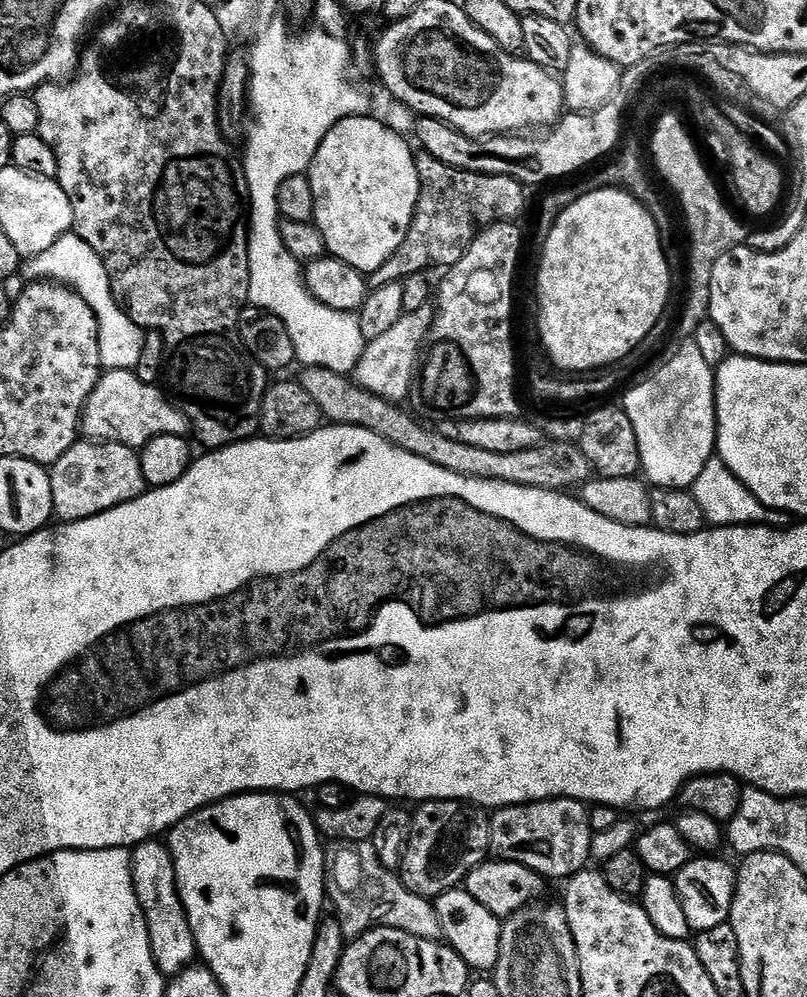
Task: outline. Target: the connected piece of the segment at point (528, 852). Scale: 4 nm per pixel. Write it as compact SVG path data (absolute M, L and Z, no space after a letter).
M563 798L497 808L488 821L488 851L497 860L518 862L549 881L567 881L590 864L593 831L588 814L583 800Z

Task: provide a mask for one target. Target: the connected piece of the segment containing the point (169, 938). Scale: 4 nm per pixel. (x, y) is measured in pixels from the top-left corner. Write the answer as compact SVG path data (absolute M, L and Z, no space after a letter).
M156 838L137 844L131 849L131 854L134 894L146 918L152 957L158 970L164 973L165 977L171 978L183 968L189 967L198 956L194 934L190 930L190 922L186 918L186 910L182 906L182 898L176 885L174 858L167 843Z

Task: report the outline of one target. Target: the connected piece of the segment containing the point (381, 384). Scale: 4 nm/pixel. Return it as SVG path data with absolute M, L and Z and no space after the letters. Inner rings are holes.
M431 307L417 312L405 312L402 319L394 322L394 326L390 326L390 330L382 334L382 338L367 341L354 373L354 382L357 386L366 389L370 394L378 394L378 398L383 400L404 402L412 384L414 388L414 381L418 376L418 365L422 360L422 349L430 336L433 315ZM420 347L422 347L421 352Z

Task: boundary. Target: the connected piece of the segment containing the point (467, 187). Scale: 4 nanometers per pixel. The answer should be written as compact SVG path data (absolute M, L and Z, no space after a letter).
M423 151L416 156L416 169L420 175L420 197L410 230L396 251L396 256L404 259L404 276L427 273L428 268L451 268L463 258L479 232L491 224L515 221L516 212L524 208L525 189L517 186L514 178L463 172L430 158Z

